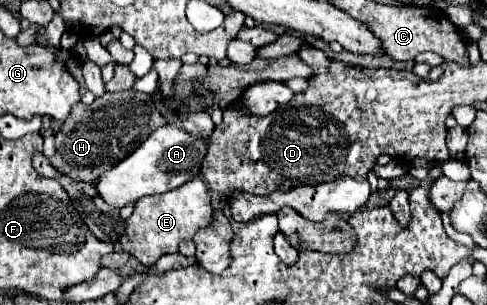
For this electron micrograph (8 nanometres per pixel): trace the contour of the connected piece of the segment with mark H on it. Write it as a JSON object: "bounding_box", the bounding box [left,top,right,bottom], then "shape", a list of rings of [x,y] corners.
{"bounding_box":[50,91,166,183],"shape":[[[138,91],[104,93],[102,97],[96,97],[92,105],[74,105],[70,119],[66,119],[62,129],[56,133],[56,155],[50,163],[76,181],[94,183],[102,173],[130,155],[146,135],[162,125],[166,125],[166,119],[150,95]]]}

